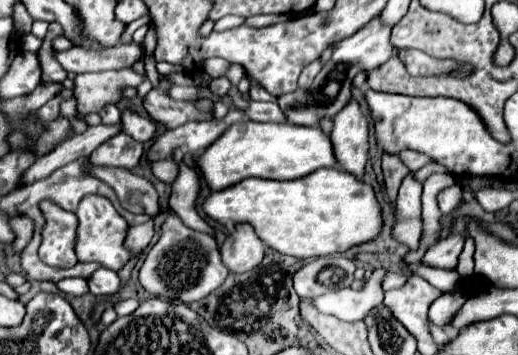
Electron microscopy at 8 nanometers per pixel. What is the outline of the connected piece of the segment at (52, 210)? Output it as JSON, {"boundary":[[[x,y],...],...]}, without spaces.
{"boundary":[[[45,200],[41,210],[47,218],[43,228],[43,244],[39,248],[39,256],[49,266],[71,268],[77,264],[75,256],[75,240],[77,240],[77,216],[65,212],[57,204]]]}

